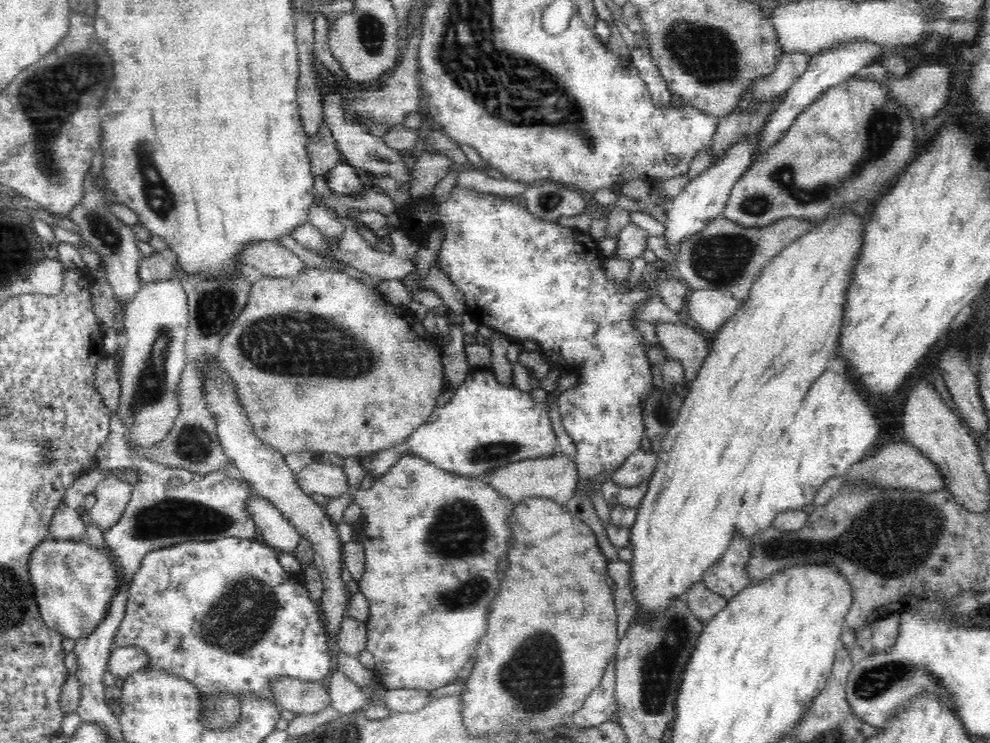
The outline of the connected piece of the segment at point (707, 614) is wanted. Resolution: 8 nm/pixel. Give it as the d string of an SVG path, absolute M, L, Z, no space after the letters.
M702 581L692 583L684 596L694 615L705 622L720 612L727 603L726 597L710 590Z

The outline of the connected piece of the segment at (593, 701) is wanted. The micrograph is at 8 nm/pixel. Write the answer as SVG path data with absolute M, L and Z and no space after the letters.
M614 657L605 668L600 684L590 692L582 706L570 714L570 723L574 727L598 726L615 719L617 704L615 701Z

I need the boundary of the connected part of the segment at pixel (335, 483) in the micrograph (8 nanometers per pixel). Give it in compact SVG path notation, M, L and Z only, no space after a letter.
M320 456L312 461L304 470L296 473L296 480L302 490L308 494L323 494L339 498L350 490L347 475L338 464L323 461Z

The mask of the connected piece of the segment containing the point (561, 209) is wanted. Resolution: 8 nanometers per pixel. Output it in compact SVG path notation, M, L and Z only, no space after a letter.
M553 181L531 184L522 194L524 204L534 216L556 223L563 216L576 216L584 211L582 192Z

